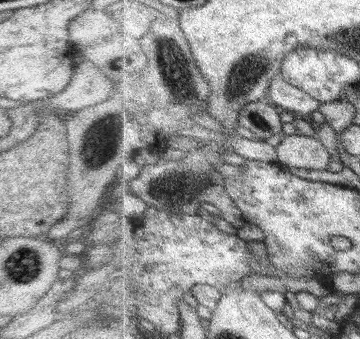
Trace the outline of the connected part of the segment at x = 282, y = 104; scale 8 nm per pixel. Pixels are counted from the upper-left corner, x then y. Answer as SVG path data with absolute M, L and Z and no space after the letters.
M276 77L268 89L268 101L297 117L307 118L322 105L313 96L309 96L307 92L289 84L281 77Z

